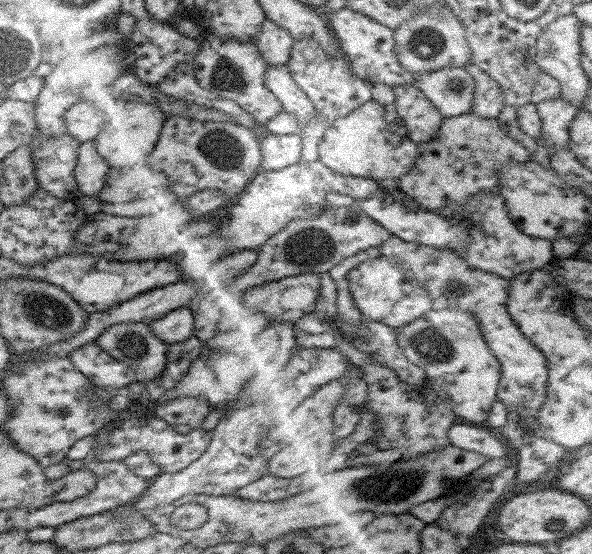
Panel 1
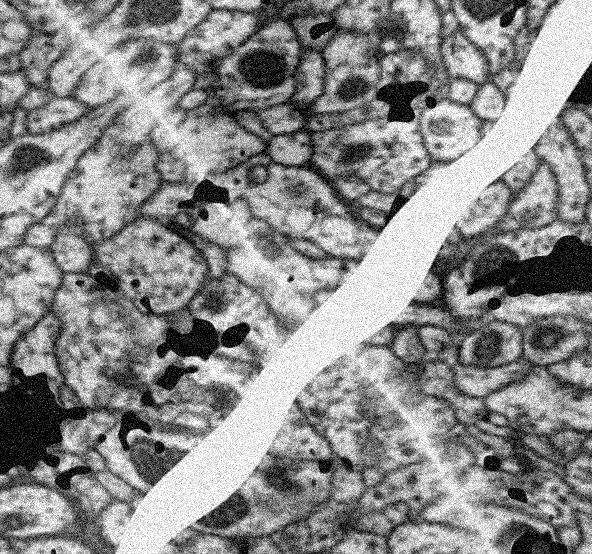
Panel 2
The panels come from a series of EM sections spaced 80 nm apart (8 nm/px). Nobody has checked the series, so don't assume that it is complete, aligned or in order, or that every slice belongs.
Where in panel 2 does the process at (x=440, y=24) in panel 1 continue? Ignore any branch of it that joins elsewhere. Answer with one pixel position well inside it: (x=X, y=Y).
(x=140, y=66)

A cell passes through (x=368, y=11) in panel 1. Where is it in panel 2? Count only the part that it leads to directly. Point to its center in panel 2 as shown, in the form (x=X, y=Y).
(x=157, y=7)

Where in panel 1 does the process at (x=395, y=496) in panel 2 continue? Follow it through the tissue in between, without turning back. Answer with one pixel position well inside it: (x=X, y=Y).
(x=391, y=490)

